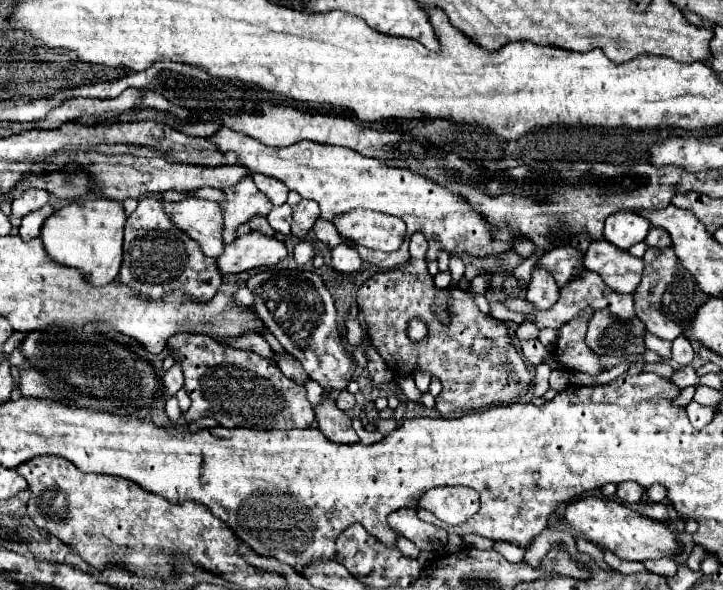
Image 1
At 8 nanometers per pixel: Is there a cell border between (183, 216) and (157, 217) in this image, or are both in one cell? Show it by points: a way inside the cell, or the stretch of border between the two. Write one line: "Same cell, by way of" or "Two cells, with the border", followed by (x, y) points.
Two cells, with the border (163, 198), (165, 209), (173, 218), (176, 226), (183, 228), (183, 231), (189, 237), (198, 241), (202, 252), (207, 257), (216, 258)

